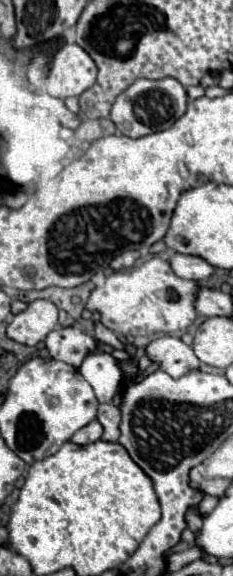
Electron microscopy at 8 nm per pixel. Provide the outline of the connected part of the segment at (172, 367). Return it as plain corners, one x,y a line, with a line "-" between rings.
164,335
156,341
152,341
146,347
146,353
152,361
160,363
162,371
166,371
172,377
182,377
188,371
198,369
198,365
200,365
192,347
172,335

